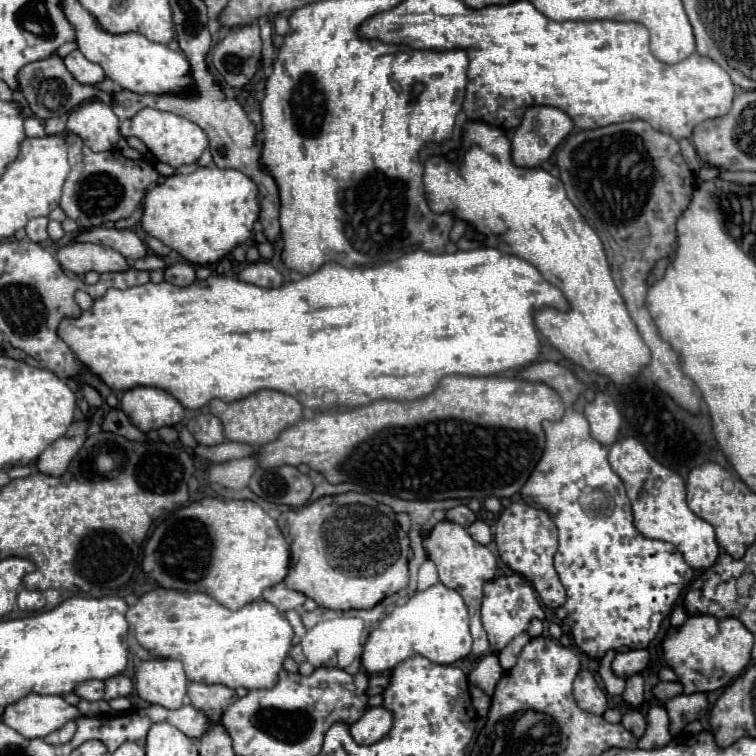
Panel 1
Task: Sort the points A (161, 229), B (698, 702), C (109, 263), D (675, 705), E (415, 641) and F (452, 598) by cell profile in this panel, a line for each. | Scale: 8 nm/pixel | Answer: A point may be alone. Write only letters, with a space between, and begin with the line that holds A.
A
B D
C
E F

